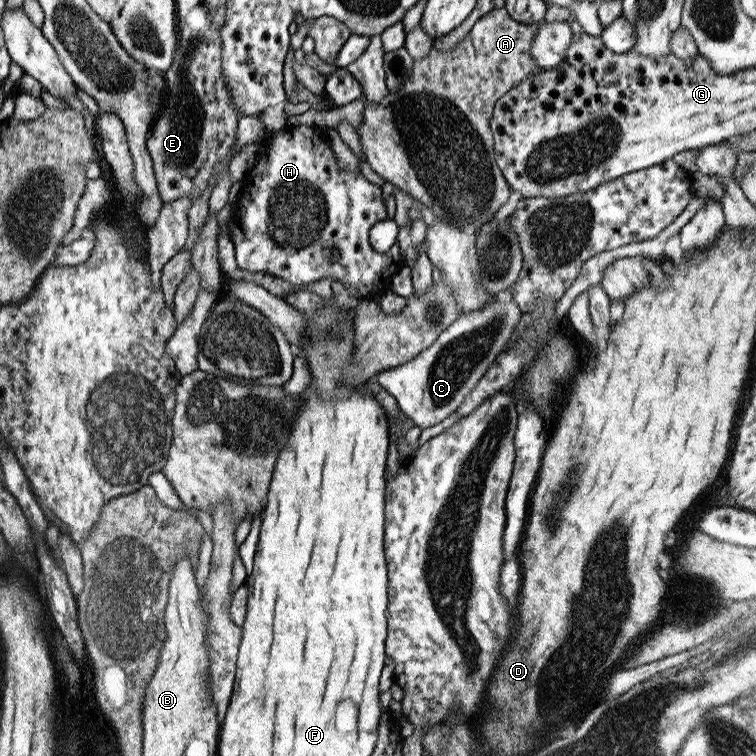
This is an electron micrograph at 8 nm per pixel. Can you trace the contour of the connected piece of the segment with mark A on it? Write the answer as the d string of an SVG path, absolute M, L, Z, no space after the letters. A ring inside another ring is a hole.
M504 6L484 14L466 37L450 51L440 51L438 44L435 44L428 55L414 61L412 74L398 90L390 90L381 102L366 105L362 124L356 130L362 152L366 156L365 162L385 182L390 182L402 192L410 194L416 202L432 210L436 218L457 224L462 230L478 233L513 195L502 171L494 162L490 118L494 105L501 96L541 71L542 68L530 54L539 25L536 22L522 24L512 19Z

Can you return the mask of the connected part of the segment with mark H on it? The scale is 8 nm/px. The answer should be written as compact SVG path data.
M292 121L278 129L262 145L251 171L240 181L242 194L233 205L236 212L234 230L228 224L229 236L234 243L234 258L242 270L263 272L280 278L298 288L310 290L323 278L331 278L350 286L365 298L384 295L386 285L392 283L394 274L404 265L400 247L396 244L384 253L376 252L370 245L370 230L374 224L387 220L386 200L382 200L378 185L370 183L362 173L346 173L338 166L329 144L322 140L310 126Z

